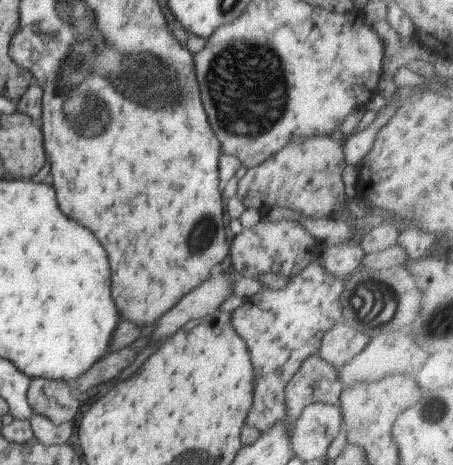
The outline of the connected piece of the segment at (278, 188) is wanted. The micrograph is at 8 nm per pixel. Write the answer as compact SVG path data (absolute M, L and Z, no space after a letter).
M309 136L288 142L276 154L249 168L237 182L236 196L246 208L281 206L314 219L330 216L344 206L342 171L346 165L342 145L330 136Z

